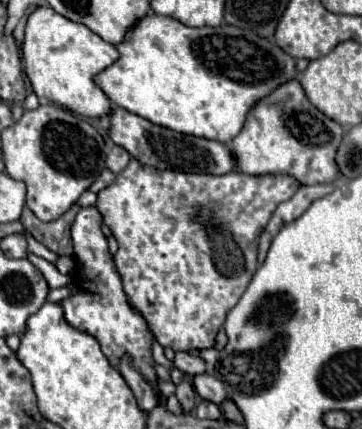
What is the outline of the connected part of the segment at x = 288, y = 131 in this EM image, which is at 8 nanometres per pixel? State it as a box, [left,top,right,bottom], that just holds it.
[230,79,344,185]

